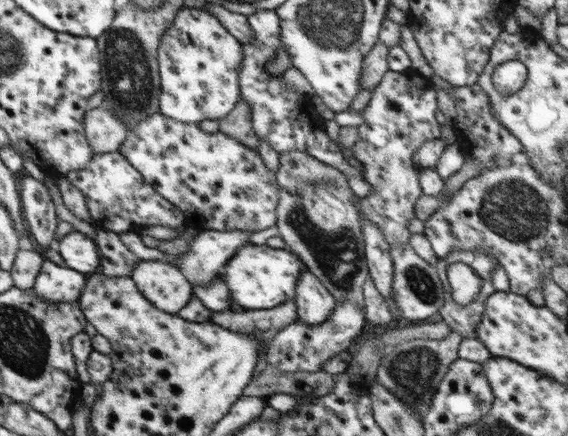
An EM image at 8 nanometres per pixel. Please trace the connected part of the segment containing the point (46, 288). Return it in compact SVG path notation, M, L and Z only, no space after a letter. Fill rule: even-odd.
M46 259L32 288L42 301L76 302L81 299L88 279L84 273Z

